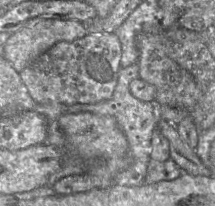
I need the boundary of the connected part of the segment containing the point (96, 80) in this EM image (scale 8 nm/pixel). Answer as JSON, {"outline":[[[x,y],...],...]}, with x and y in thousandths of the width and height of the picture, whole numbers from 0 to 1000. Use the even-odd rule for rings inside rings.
{"outline":[[[414,155],[335,204],[284,199],[88,350],[172,505],[442,505],[507,481],[549,393],[567,238],[535,155]]]}

